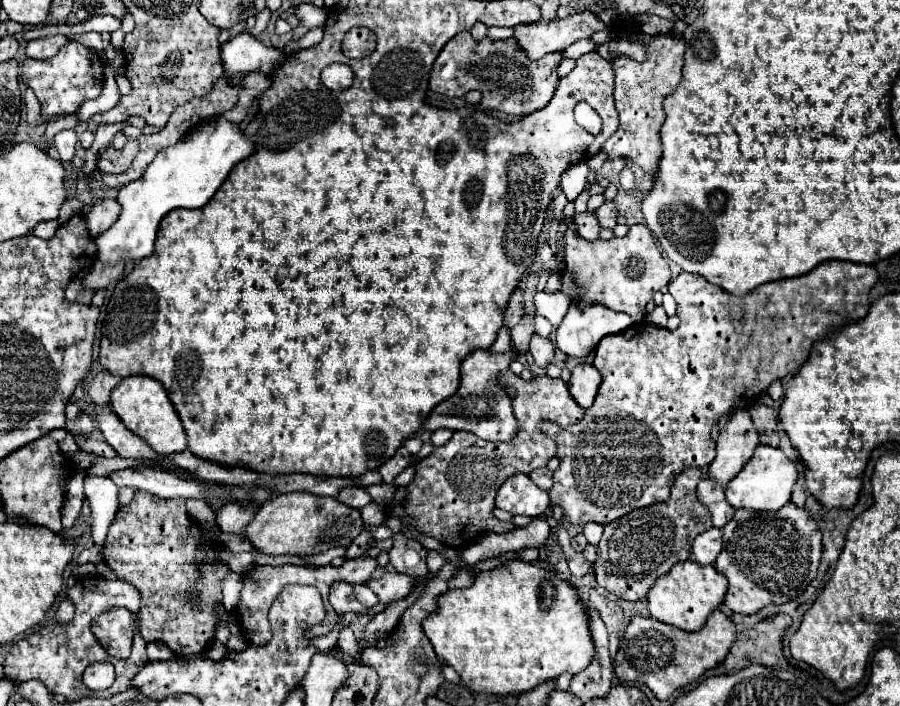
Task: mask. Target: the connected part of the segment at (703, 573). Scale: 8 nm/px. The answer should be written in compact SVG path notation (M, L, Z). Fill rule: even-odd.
M682 561L676 563L668 575L660 577L652 589L648 591L648 611L654 619L664 621L668 625L674 625L682 631L698 631L708 615L718 609L718 605L724 601L728 589L728 581L724 579L724 575L720 575L712 565L702 567L694 561Z

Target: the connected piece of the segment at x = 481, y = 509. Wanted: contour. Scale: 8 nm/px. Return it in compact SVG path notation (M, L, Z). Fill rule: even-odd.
M506 369L500 373L500 385L506 393L510 389L516 391L516 395L510 397L518 421L516 437L508 443L492 443L468 431L454 431L446 445L436 447L426 459L416 463L416 477L402 489L404 497L394 497L388 507L390 515L402 517L424 535L430 535L448 547L462 547L482 533L506 533L514 529L512 523L498 523L492 517L494 497L510 475L546 467L546 463L556 455L556 443L540 431L538 421L550 419L558 425L572 425L584 417L586 409L574 401L562 379L536 377L532 381L524 381Z

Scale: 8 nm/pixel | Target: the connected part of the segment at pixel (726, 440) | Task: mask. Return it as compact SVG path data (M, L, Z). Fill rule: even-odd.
M746 408L738 409L728 425L720 431L716 441L716 459L708 465L706 477L722 487L732 481L740 469L750 461L758 445L758 433L752 425L750 412Z

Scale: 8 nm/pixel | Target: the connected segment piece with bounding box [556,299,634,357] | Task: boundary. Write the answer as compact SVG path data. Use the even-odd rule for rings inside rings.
M572 301L562 325L556 329L556 345L562 353L566 355L572 355L572 357L586 357L602 337L606 335L614 335L614 333L620 333L620 331L626 331L630 325L632 325L632 317L626 315L626 313L618 313L618 311L612 311L604 305L598 305L598 303L590 303L590 301Z

